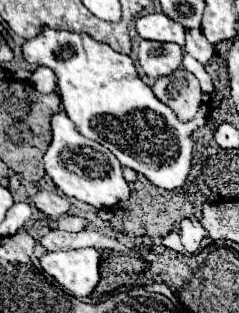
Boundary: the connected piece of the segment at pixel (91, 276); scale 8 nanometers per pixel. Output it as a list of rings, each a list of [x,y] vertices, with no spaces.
[[[83,248],[73,252],[53,252],[41,256],[41,268],[53,276],[67,294],[89,296],[99,282],[99,262],[103,250]]]

